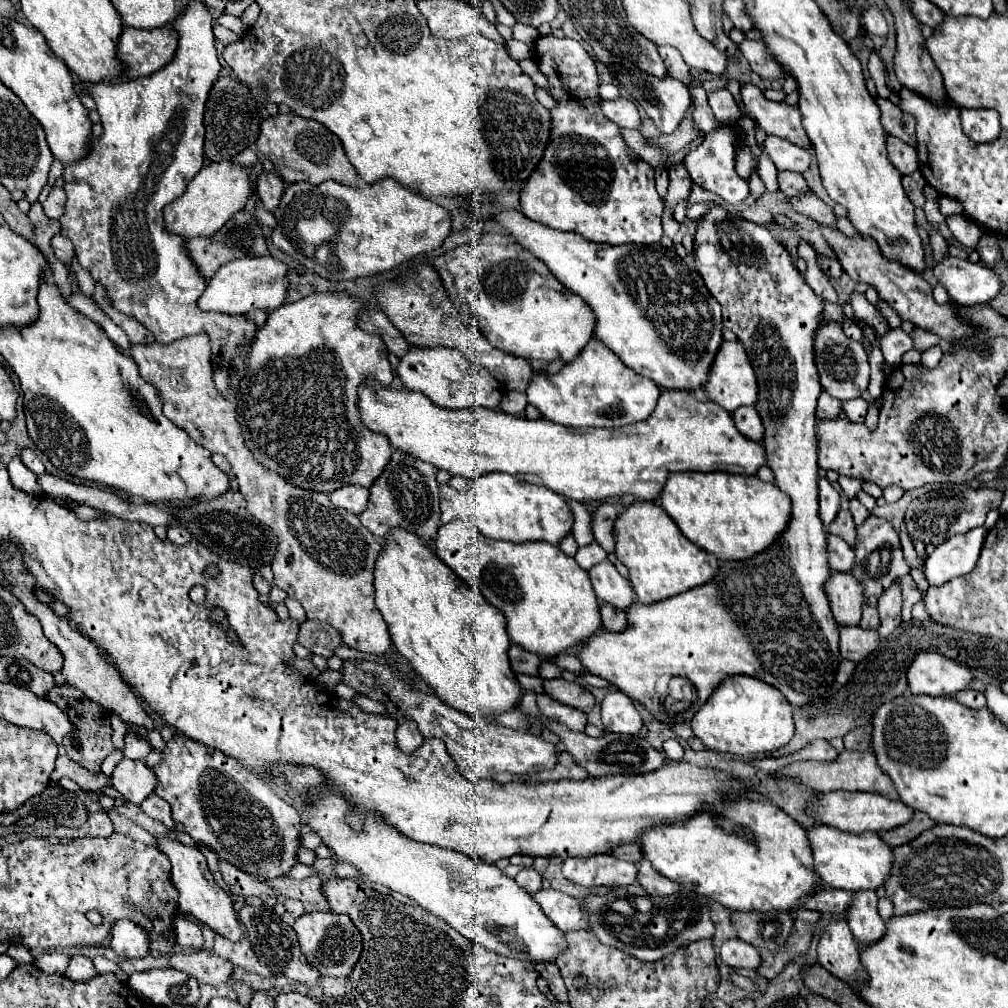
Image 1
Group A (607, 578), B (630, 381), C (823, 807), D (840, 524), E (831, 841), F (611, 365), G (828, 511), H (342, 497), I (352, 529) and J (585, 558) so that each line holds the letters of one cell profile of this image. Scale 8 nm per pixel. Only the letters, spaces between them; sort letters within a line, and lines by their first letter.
A
B F
C
D
E
G
H
I
J

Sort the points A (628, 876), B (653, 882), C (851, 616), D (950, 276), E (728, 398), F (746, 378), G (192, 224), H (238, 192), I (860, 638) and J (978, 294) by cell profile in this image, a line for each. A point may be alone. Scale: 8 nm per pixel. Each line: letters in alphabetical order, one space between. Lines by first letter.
A
B
C
D J
E F
G H
I

